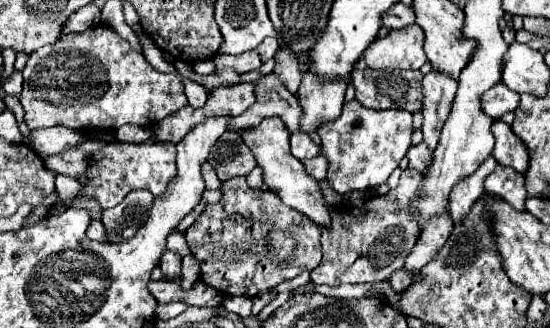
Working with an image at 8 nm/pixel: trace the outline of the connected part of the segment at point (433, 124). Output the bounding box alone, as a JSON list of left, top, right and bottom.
[423,70,457,152]

